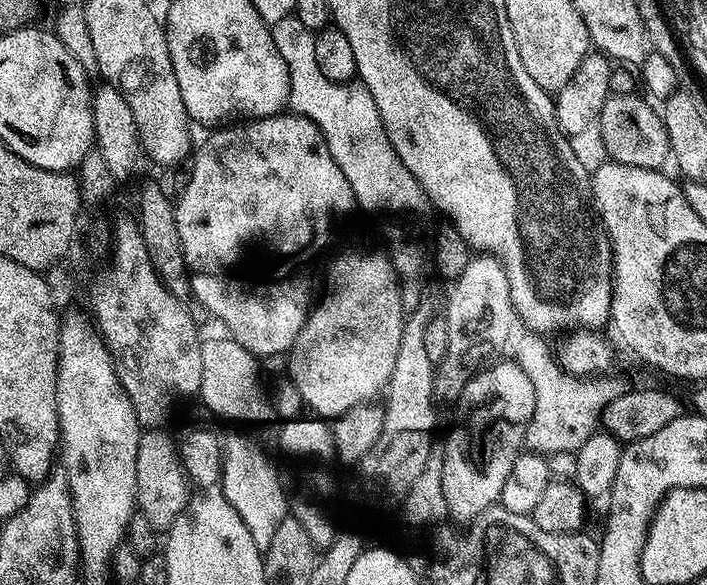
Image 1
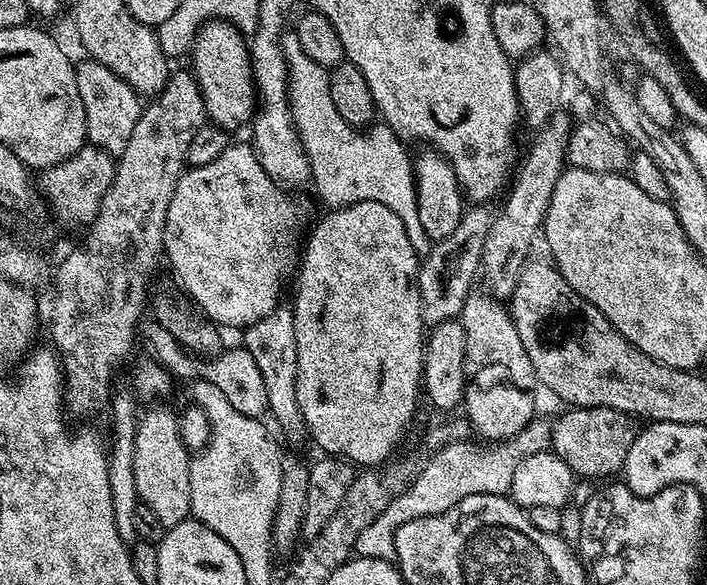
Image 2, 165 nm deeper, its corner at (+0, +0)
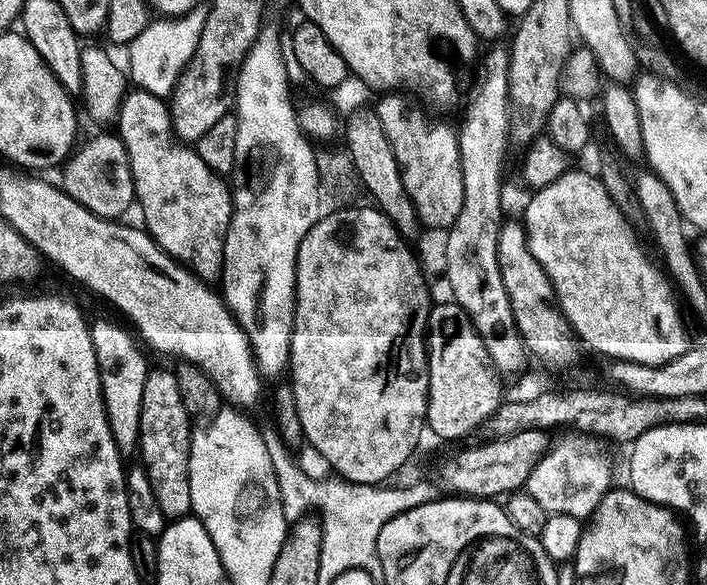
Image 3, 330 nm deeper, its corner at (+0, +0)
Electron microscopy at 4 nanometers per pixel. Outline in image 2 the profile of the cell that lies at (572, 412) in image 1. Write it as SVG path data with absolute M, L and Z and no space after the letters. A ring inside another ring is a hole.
M533 418L528 425L509 440L497 440L487 446L478 448L473 442L460 441L448 444L431 453L423 461L420 473L415 482L406 490L406 494L398 494L366 530L356 538L354 549L357 557L369 556L371 560L395 561L394 538L398 526L406 526L414 518L426 518L434 514L442 514L450 510L462 498L470 498L470 494L494 494L502 496L510 493L510 482L514 478L514 470L518 470L518 462L526 462L530 454L547 452L552 447L552 424L549 421Z

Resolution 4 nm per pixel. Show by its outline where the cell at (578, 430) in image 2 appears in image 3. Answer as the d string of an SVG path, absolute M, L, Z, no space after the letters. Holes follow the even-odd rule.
M535 428L516 432L513 436L489 439L489 444L480 444L477 448L464 448L461 452L446 457L440 466L433 470L431 481L441 493L455 493L460 498L507 497L527 485L529 474L534 470L534 466L538 466L538 462L550 447L548 436L547 431Z

